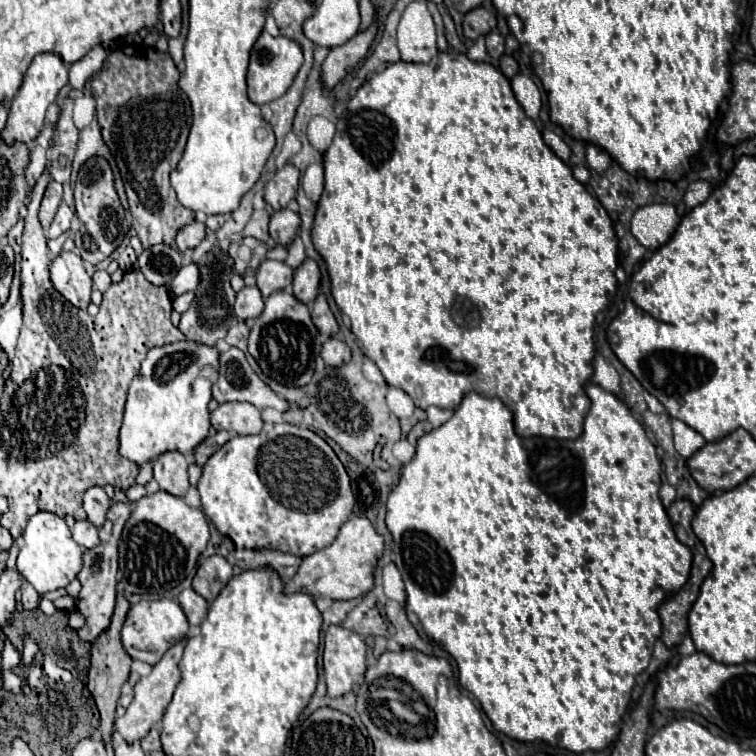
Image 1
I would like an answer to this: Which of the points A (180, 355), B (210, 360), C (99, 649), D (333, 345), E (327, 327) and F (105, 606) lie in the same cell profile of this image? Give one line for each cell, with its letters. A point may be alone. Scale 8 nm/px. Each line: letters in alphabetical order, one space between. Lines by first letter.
A B
C
D
E
F

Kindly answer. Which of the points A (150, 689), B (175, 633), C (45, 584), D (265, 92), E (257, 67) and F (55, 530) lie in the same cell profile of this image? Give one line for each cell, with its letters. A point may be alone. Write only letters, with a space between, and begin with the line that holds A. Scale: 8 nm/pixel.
A
B
C F
D E

